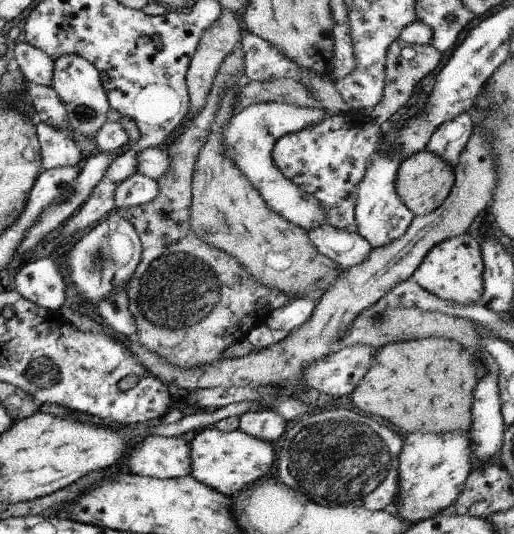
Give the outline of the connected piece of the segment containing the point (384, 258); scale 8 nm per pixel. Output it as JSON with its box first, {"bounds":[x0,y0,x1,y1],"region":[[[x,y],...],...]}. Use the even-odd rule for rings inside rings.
{"bounds":[116,127,497,398],"region":[[[481,127],[474,128],[455,166],[455,182],[446,200],[430,214],[414,217],[409,229],[393,243],[378,249],[371,249],[368,258],[361,265],[354,265],[343,270],[333,285],[324,291],[316,302],[312,316],[298,328],[287,334],[281,334],[276,343],[269,347],[250,351],[246,356],[223,358],[210,364],[198,365],[194,368],[181,369],[169,363],[165,358],[150,352],[136,337],[116,335],[120,341],[143,366],[143,374],[152,375],[166,384],[174,384],[179,389],[189,392],[198,389],[222,387],[223,389],[269,387],[283,389],[286,397],[297,398],[298,390],[308,386],[303,381],[307,366],[330,356],[336,350],[336,344],[343,339],[345,330],[351,325],[359,313],[379,301],[393,287],[412,278],[413,272],[422,264],[424,257],[438,243],[446,239],[474,231],[479,219],[491,204],[493,188],[497,181],[493,165],[493,155],[489,140]]]}

